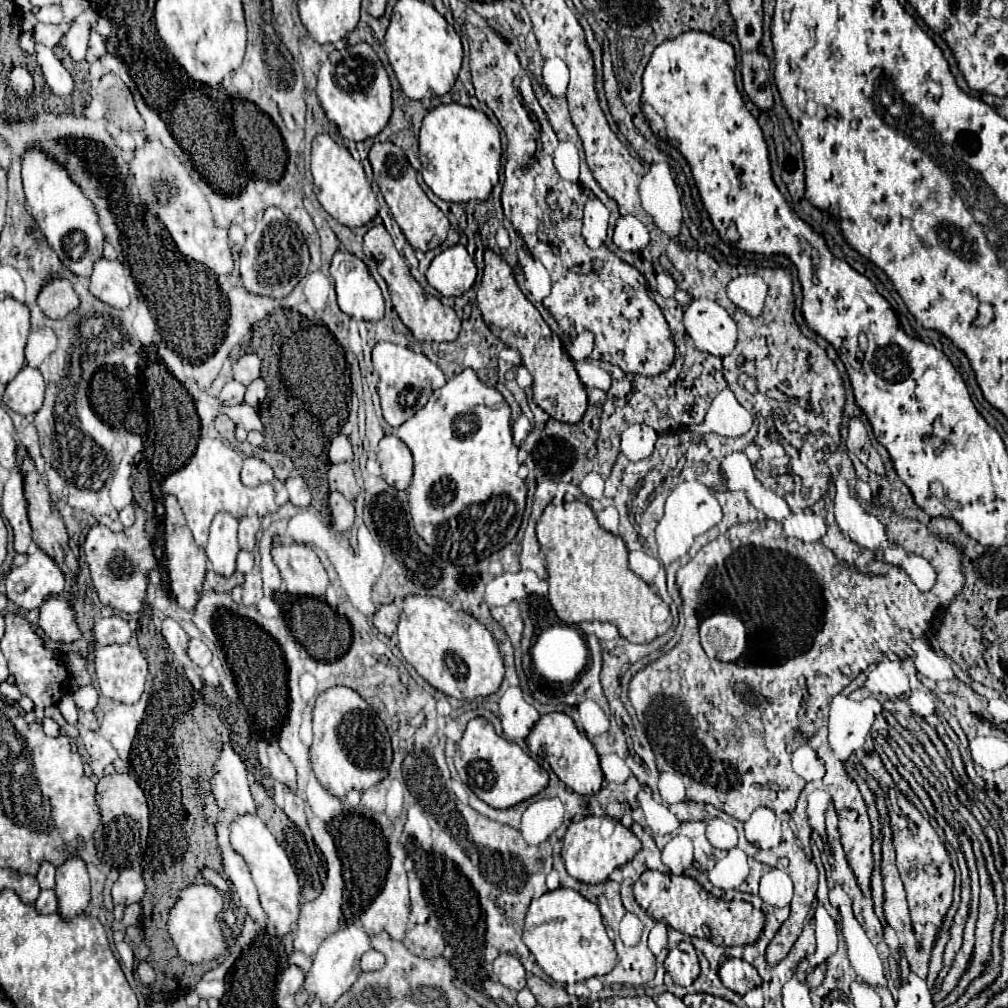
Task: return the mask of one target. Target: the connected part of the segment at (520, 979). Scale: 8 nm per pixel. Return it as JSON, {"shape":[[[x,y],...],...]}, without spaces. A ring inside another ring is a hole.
{"shape":[[[500,954],[492,962],[492,970],[498,980],[512,990],[522,990],[526,986],[526,970],[514,954]]]}

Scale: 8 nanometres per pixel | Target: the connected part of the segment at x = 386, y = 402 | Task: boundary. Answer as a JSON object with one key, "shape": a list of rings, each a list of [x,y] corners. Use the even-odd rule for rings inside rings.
{"shape":[[[378,342],[374,346],[372,364],[380,376],[378,394],[380,394],[384,420],[392,428],[398,428],[402,422],[406,422],[410,416],[414,416],[420,408],[424,408],[430,394],[446,382],[442,370],[434,362],[430,362],[424,354],[404,348],[404,346],[396,346],[392,342]]]}

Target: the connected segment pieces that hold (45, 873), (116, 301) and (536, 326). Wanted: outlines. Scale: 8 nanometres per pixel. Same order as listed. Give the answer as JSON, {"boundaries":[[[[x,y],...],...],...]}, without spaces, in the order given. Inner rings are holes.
{"boundaries":[[[[44,862],[40,866],[40,872],[38,872],[36,880],[38,880],[38,884],[40,884],[42,890],[44,888],[54,888],[54,866],[48,864],[48,862]]],[[[98,260],[90,278],[90,292],[112,308],[128,308],[131,291],[126,287],[124,266],[118,260]]],[[[486,250],[484,252],[484,262],[486,262],[486,268],[484,268],[484,276],[482,276],[482,282],[480,282],[480,288],[478,288],[478,308],[484,316],[484,322],[486,326],[492,330],[494,336],[498,336],[506,346],[510,348],[516,348],[522,356],[522,366],[528,368],[528,372],[532,374],[534,378],[534,402],[544,410],[548,412],[552,418],[560,420],[560,422],[568,422],[568,424],[576,424],[584,412],[586,412],[586,404],[588,404],[588,398],[586,398],[586,390],[584,390],[584,384],[580,382],[578,378],[578,372],[574,368],[574,362],[570,360],[568,352],[566,352],[566,346],[564,342],[550,330],[550,326],[542,320],[540,312],[532,306],[532,302],[522,294],[522,290],[518,288],[516,280],[514,280],[514,274],[512,274],[512,268],[506,260],[502,260],[498,254],[494,254],[492,250]]]]}

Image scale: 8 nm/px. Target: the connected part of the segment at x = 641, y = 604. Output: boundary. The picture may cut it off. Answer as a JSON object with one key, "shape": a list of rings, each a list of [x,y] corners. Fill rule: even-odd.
{"shape":[[[580,500],[564,502],[562,506],[548,504],[536,526],[536,534],[548,562],[548,600],[562,622],[610,622],[634,644],[646,644],[668,632],[672,626],[668,604],[628,568],[624,540],[606,532],[588,504]]]}

